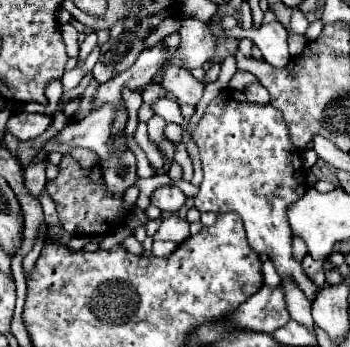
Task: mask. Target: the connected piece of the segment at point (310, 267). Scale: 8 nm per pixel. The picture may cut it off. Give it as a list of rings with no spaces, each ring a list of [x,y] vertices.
[[[309,254],[303,258],[303,270],[305,274],[311,278],[311,282],[315,284],[317,290],[321,290],[325,286],[325,272],[323,272],[323,262],[317,262],[313,260]]]

